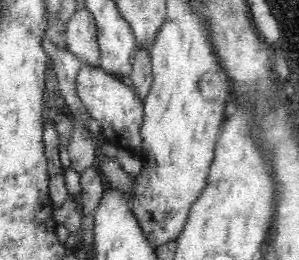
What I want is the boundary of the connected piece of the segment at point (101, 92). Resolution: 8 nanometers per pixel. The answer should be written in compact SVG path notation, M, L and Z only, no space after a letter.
M82 62L76 77L76 91L90 117L96 120L101 128L102 138L116 148L129 150L140 156L143 147L141 130L145 117L145 100L134 92L134 88L124 85L115 75L106 73L102 68Z

